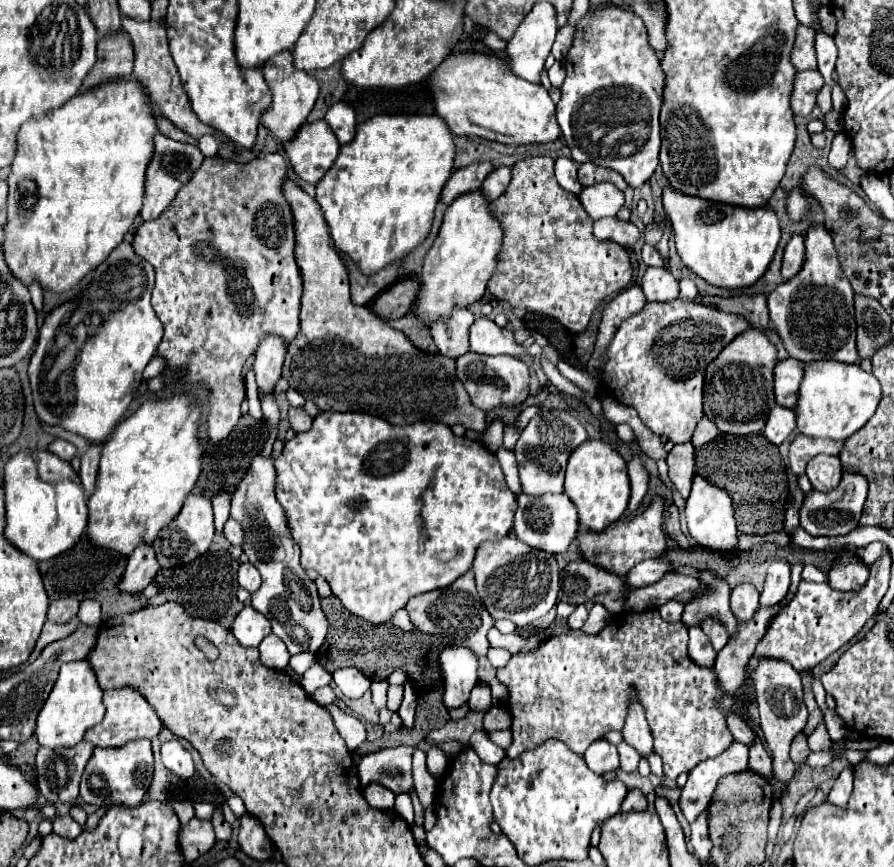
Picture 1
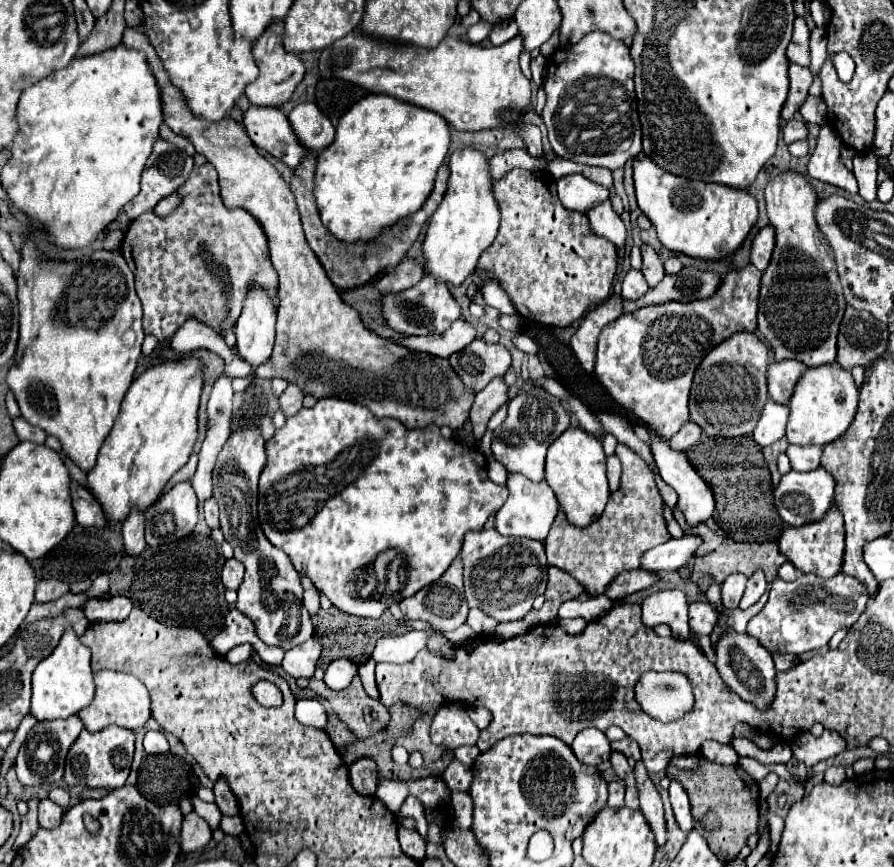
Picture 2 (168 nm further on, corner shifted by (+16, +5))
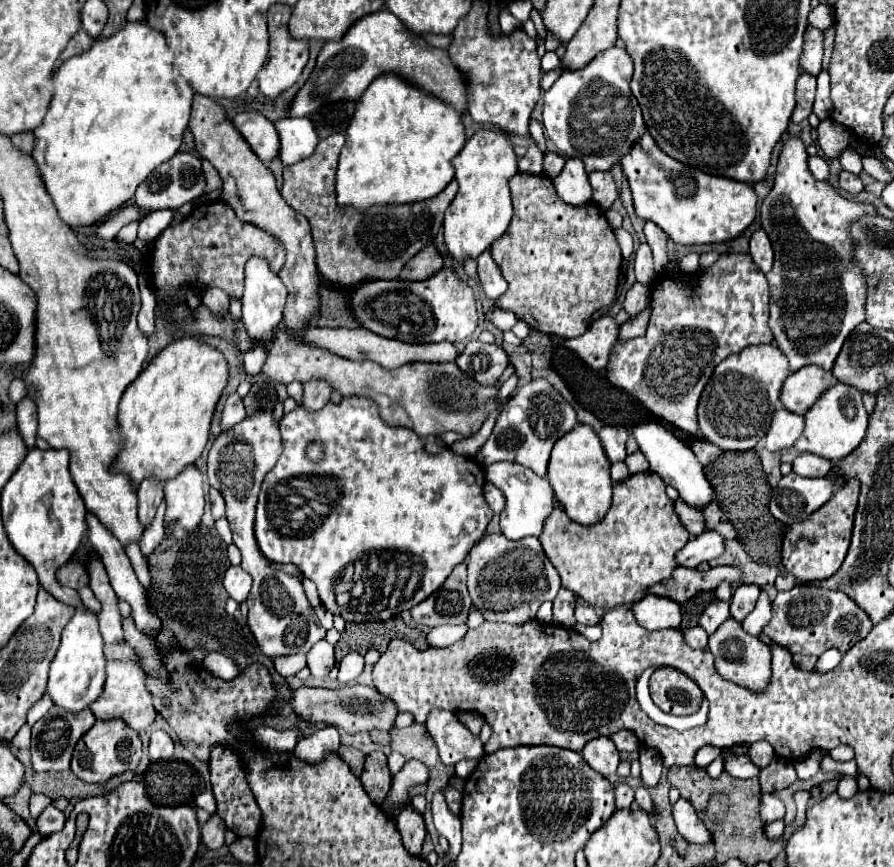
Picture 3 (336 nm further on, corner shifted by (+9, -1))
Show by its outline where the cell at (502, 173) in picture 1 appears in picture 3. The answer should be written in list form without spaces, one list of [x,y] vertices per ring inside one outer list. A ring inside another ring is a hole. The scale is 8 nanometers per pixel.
[[[549,151],[545,155],[545,161],[543,161],[543,173],[547,173],[549,177],[555,177],[563,169],[563,165],[565,165],[565,157],[559,155],[559,153],[551,153]]]

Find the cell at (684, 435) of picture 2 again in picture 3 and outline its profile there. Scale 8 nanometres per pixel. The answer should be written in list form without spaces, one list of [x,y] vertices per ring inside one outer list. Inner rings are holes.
[[[695,441],[693,445],[691,445],[691,449],[693,449],[693,453],[697,455],[697,459],[699,459],[699,463],[705,467],[705,465],[709,465],[709,463],[713,463],[723,451],[717,447],[717,445],[713,445],[713,443],[709,443],[709,441]]]

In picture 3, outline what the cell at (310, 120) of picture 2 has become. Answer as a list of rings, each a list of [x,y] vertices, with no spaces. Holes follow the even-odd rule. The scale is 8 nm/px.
[[[309,117],[279,119],[275,121],[275,129],[279,133],[279,161],[283,165],[293,165],[307,159],[319,143]]]

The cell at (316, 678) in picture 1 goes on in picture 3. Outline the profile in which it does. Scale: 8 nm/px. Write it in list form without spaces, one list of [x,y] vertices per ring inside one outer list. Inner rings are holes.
[[[319,641],[307,653],[307,667],[311,669],[313,677],[325,677],[335,667],[333,647],[327,641]]]

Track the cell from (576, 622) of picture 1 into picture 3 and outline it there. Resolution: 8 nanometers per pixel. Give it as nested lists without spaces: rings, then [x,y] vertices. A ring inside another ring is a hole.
[[[579,605],[575,609],[575,619],[577,619],[577,623],[583,623],[583,625],[597,625],[601,621],[595,607],[591,607],[591,605]]]

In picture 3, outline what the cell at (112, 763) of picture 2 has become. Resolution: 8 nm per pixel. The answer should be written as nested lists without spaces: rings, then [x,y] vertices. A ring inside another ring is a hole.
[[[117,717],[111,721],[95,721],[95,725],[79,739],[79,745],[75,745],[75,753],[71,757],[71,771],[87,783],[105,783],[127,769],[135,771],[139,759],[141,739],[137,731],[133,731],[123,719]]]

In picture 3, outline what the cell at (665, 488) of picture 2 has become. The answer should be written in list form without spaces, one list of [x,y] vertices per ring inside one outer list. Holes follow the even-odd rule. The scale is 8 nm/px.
[[[677,499],[675,501],[675,511],[679,513],[683,525],[687,527],[687,531],[691,535],[701,535],[705,531],[705,517],[703,517],[703,511],[701,509],[695,509],[691,507],[689,503],[685,503],[683,499]]]

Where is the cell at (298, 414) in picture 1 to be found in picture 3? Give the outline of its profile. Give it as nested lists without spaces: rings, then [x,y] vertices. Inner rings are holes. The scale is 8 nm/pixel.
[[[315,379],[315,381],[307,381],[303,385],[305,395],[303,395],[303,407],[307,409],[321,409],[325,407],[325,403],[331,397],[331,385],[327,385],[323,379]]]

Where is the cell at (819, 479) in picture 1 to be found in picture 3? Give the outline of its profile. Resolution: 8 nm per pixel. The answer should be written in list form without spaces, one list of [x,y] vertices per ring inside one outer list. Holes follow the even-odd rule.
[[[801,453],[793,461],[793,471],[801,477],[825,477],[831,467],[831,461],[823,461],[823,457],[811,453]]]

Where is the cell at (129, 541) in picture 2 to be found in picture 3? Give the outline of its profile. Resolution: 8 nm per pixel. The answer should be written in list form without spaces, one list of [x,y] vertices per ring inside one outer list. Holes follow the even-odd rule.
[[[147,477],[137,487],[137,495],[139,495],[139,521],[147,527],[153,521],[159,503],[163,501],[163,483],[155,481],[155,477]]]

